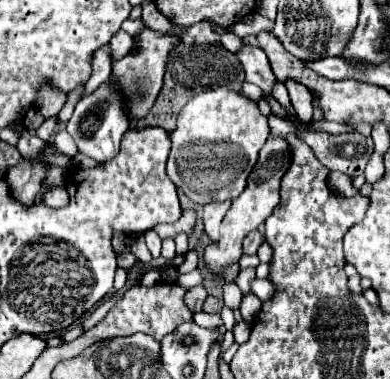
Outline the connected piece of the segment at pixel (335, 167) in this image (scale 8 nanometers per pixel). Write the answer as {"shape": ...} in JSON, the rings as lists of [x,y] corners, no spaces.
{"shape":[[[300,129],[298,137],[310,145],[324,167],[328,167],[330,171],[346,173],[348,177],[362,175],[366,163],[374,153],[372,137],[364,137],[360,133],[328,135]]]}

